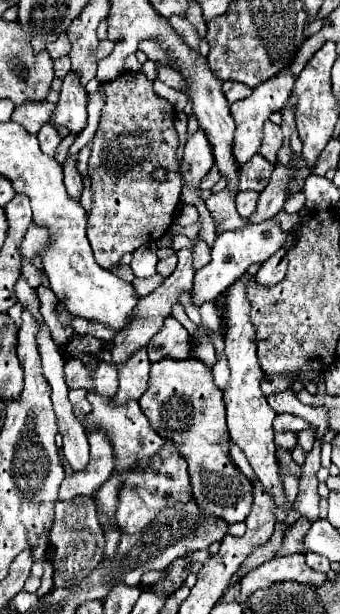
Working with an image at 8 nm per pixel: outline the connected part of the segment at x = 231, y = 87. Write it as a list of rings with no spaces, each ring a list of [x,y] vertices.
[[[223,82],[223,92],[225,92],[225,96],[227,96],[229,104],[233,104],[233,102],[237,102],[237,100],[241,100],[241,98],[247,98],[253,90],[251,90],[249,86],[245,86],[245,84],[237,84],[237,82]]]

